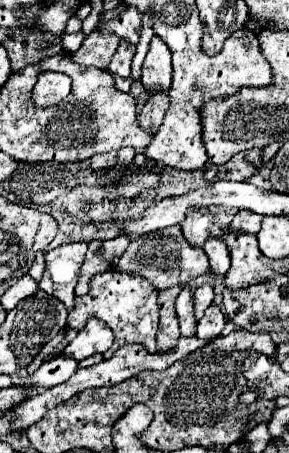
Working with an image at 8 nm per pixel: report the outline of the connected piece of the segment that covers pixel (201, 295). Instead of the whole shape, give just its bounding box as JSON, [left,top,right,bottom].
[193,285,213,321]

